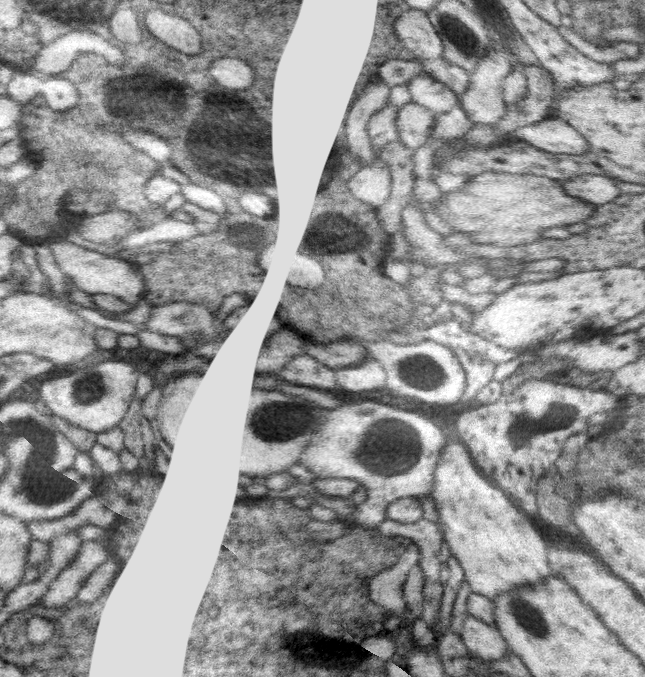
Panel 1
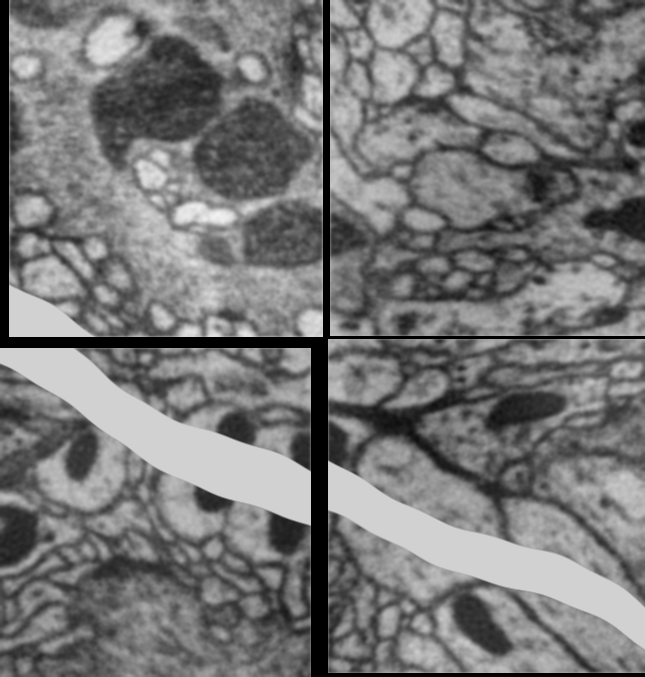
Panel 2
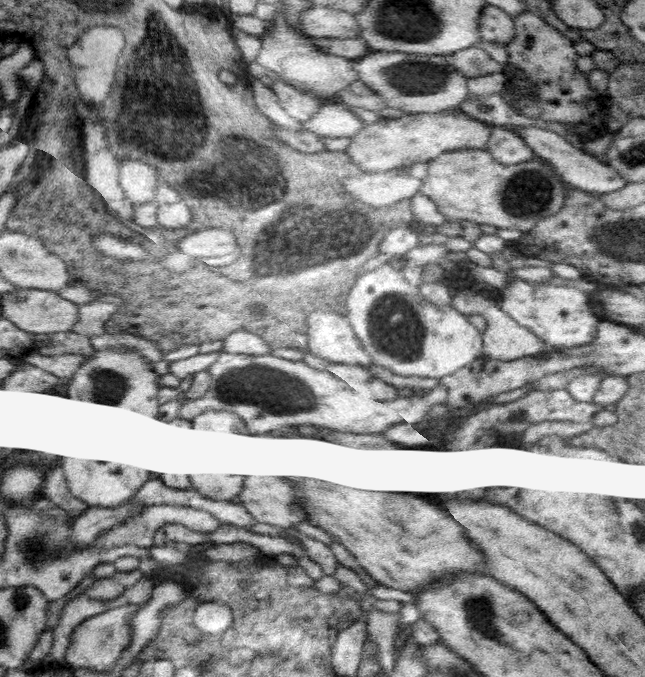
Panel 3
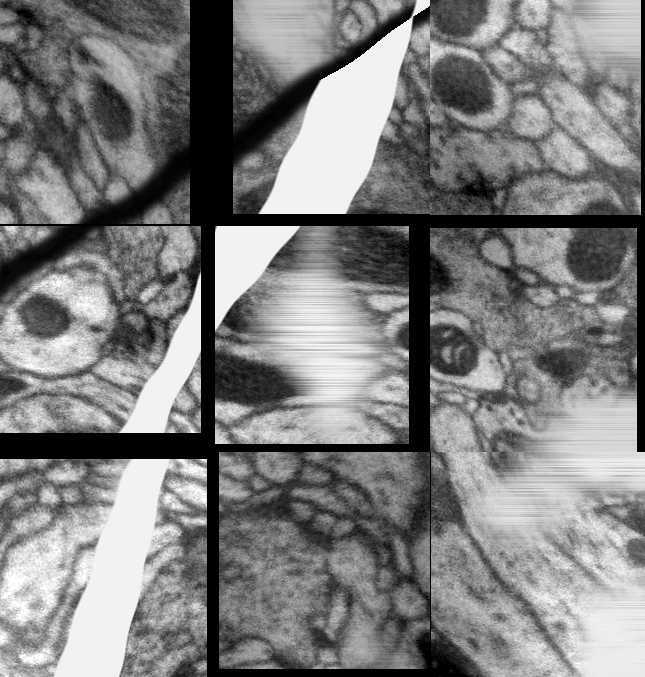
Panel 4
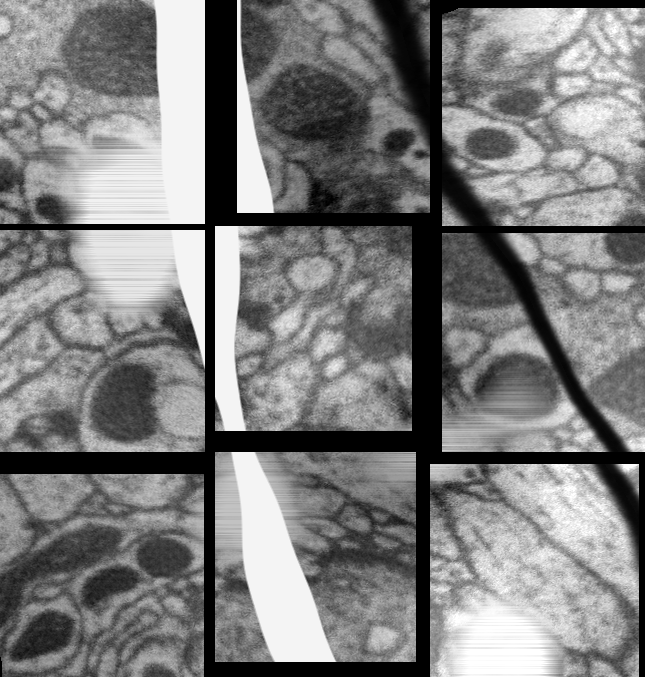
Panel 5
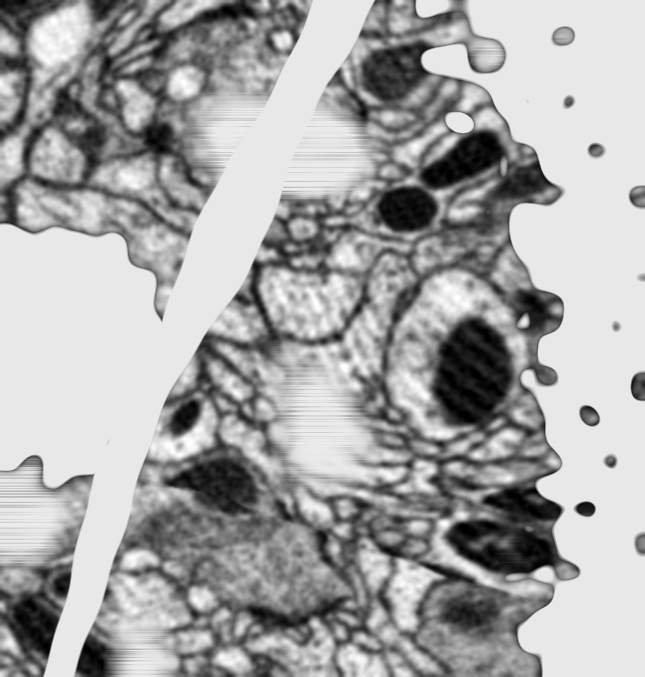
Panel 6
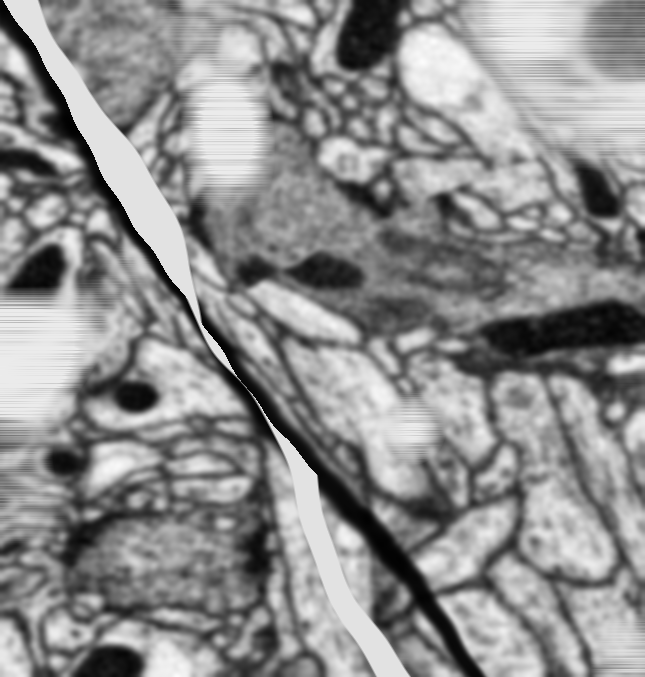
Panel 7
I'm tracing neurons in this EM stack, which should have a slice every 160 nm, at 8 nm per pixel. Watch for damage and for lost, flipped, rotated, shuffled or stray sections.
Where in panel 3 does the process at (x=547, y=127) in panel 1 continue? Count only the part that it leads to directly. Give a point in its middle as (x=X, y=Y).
(x=569, y=164)

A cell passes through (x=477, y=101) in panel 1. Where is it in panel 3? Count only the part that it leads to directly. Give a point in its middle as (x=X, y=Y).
(x=431, y=13)

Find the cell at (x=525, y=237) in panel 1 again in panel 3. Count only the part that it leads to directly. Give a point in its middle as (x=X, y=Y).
(x=468, y=185)

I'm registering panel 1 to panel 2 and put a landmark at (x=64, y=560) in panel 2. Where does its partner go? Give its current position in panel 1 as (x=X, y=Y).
(x=98, y=510)

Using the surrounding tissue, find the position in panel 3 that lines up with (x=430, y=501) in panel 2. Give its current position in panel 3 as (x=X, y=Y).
(x=434, y=554)

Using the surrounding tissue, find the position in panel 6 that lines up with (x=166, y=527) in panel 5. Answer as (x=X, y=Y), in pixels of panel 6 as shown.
(x=405, y=236)

